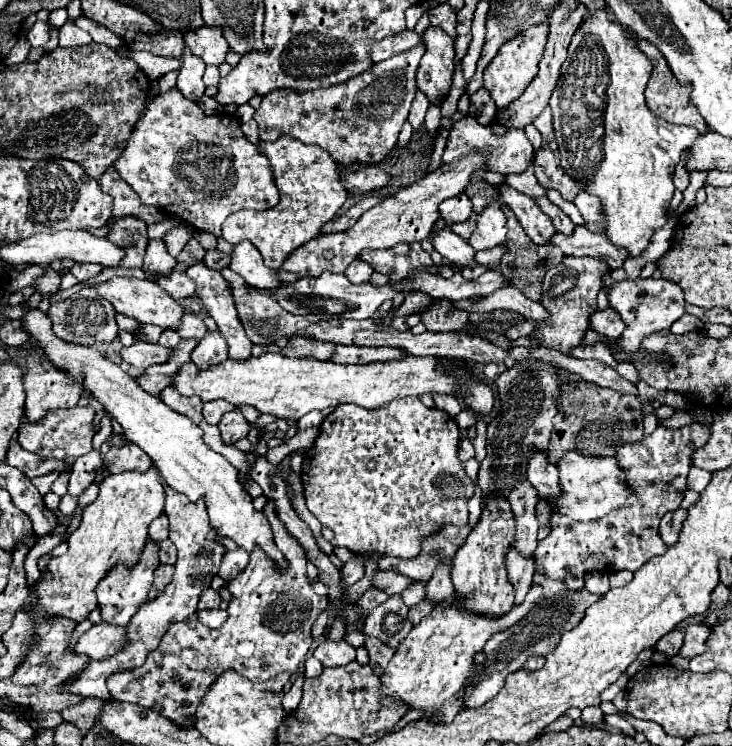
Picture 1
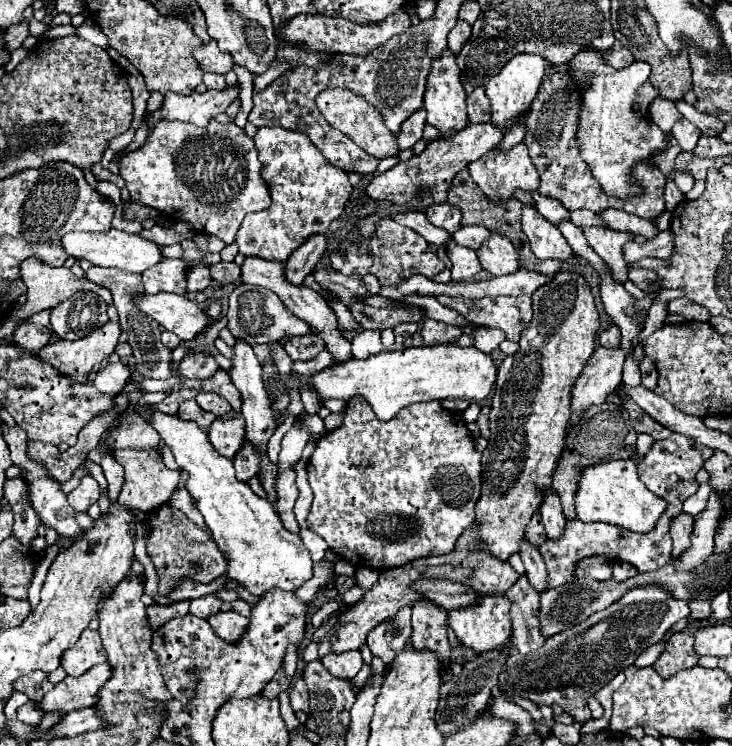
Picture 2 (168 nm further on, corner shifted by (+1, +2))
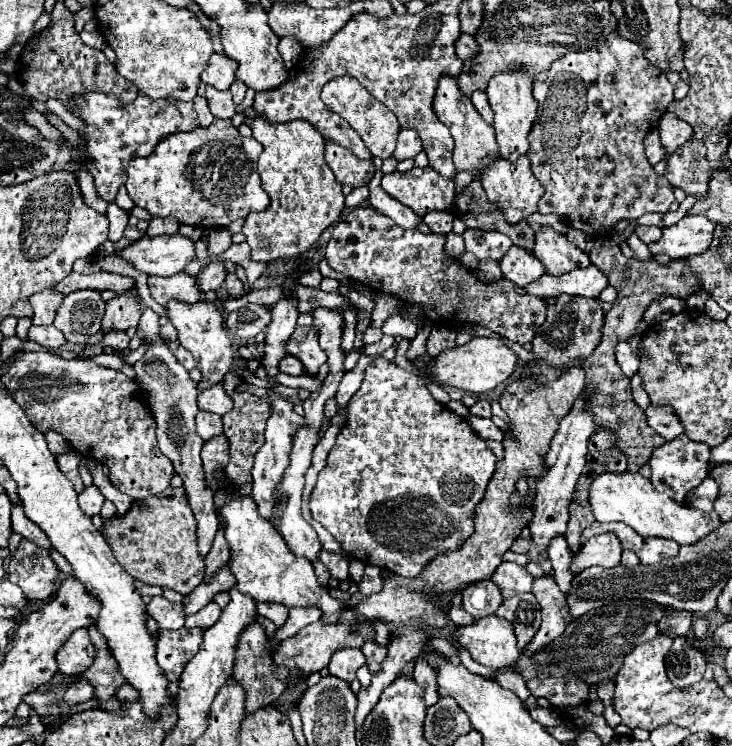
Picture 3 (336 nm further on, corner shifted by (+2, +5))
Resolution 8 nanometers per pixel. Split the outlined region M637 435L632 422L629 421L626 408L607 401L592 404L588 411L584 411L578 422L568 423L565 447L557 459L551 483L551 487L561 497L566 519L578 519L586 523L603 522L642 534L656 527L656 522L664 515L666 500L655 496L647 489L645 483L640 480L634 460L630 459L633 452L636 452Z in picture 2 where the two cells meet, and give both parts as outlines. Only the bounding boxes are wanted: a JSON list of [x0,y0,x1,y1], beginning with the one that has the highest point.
[[551,401,637,519],[574,459,666,534]]

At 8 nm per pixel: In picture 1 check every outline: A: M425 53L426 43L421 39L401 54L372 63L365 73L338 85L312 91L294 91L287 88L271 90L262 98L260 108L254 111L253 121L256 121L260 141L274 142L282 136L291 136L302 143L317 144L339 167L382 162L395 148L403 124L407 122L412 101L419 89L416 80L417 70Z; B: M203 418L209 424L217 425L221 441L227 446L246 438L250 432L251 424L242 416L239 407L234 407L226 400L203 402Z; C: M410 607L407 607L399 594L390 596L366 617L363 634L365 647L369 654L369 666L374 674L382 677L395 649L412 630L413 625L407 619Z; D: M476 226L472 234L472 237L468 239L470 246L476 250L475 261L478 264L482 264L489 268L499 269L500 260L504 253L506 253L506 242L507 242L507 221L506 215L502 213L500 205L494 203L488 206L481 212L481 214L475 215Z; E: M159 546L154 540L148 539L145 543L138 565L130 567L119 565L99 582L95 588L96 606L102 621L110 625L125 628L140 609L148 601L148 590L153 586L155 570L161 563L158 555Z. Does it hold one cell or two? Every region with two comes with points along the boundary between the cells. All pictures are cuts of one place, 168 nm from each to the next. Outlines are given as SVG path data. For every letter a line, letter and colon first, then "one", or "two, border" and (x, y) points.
A: one
B: two, border (235, 409), (228, 411), (217, 422), (217, 425)
C: two, border (366, 637), (376, 637), (394, 649)
D: two, border (504, 245), (490, 249), (476, 252)
E: one

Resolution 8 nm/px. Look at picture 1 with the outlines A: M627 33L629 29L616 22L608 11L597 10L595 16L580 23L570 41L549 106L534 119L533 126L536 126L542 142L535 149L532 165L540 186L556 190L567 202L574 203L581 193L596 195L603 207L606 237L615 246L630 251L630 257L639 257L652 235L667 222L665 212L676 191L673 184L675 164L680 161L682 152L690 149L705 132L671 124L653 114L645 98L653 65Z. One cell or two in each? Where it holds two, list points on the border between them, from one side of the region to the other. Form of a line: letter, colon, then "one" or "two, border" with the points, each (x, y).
A: two, border (549, 105), (552, 114), (552, 127), (559, 151), (560, 165), (587, 192)

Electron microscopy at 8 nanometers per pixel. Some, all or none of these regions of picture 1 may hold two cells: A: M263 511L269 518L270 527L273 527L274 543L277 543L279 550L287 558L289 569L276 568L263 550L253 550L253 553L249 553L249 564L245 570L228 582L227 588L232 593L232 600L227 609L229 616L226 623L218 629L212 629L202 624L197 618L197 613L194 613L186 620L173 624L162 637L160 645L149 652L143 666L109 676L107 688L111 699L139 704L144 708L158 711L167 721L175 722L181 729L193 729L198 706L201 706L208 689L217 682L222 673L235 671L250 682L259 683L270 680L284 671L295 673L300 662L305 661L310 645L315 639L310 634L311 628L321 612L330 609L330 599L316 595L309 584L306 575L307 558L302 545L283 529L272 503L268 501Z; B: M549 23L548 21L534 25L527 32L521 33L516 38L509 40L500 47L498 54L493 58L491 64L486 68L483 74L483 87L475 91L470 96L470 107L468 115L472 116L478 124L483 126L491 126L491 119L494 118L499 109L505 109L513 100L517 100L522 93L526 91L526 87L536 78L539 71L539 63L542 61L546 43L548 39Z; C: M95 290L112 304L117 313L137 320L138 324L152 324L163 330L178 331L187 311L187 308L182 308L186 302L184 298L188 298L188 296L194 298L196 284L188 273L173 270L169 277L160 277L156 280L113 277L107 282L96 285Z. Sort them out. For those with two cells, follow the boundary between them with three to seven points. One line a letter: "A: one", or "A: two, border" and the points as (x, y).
A: one
B: two, border (482, 87), (489, 92), (491, 99), (499, 108)
C: two, border (156, 280), (171, 297), (183, 302)

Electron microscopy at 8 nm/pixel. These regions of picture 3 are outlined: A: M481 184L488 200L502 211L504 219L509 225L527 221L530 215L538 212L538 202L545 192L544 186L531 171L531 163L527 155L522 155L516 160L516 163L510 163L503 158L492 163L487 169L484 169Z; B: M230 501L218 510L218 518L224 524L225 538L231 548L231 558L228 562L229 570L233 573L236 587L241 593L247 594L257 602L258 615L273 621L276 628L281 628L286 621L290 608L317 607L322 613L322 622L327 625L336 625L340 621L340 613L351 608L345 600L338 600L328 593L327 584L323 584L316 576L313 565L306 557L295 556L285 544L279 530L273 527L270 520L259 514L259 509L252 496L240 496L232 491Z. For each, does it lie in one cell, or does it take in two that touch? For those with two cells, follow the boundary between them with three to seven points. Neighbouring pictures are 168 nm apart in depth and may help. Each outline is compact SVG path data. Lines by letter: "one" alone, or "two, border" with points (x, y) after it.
A: one
B: two, border (257, 602), (275, 602), (289, 609)

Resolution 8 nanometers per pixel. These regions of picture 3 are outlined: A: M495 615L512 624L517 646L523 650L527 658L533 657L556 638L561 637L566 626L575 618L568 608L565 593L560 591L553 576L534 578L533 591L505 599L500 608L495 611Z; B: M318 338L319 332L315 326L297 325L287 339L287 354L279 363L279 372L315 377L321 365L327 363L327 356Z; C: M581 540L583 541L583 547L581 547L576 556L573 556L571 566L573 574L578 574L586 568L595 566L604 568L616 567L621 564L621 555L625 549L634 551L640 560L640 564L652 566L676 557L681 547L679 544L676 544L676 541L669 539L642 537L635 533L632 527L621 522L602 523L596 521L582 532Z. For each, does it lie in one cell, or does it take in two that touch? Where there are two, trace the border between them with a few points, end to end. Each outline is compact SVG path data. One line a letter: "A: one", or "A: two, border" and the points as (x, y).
A: two, border (532, 592), (540, 608), (540, 624), (527, 645), (522, 649)
B: two, border (287, 354), (293, 354), (301, 362), (303, 374)
C: two, border (583, 541), (595, 534), (612, 531), (623, 549)

